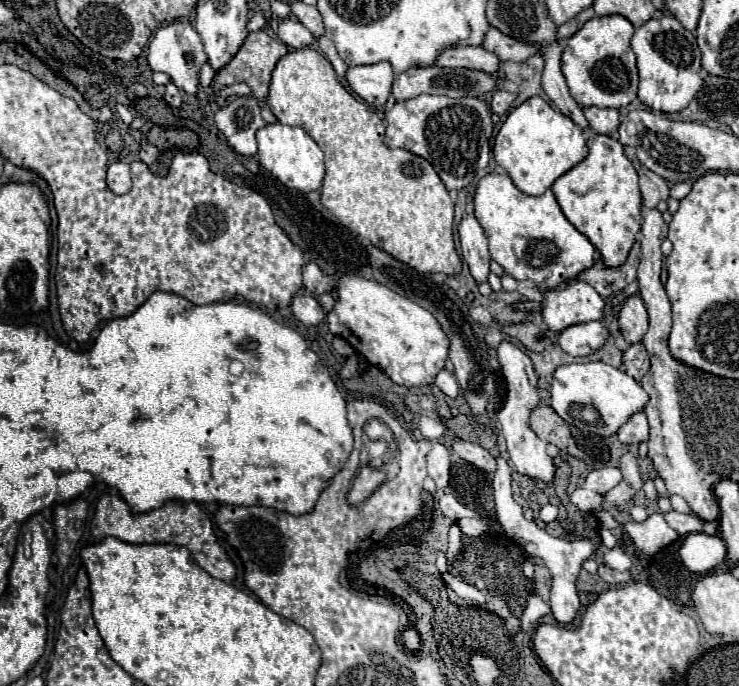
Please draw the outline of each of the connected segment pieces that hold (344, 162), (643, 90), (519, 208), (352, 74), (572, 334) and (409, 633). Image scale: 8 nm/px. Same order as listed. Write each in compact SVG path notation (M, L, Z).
M310 47L288 51L272 71L268 105L280 123L302 127L324 151L326 177L322 183L322 205L344 227L420 273L458 275L462 271L462 261L452 237L454 203L438 173L426 159L406 149L388 149L384 145L384 119L364 101L350 95L350 91L338 81L332 63L322 53Z
M672 15L650 19L632 35L632 51L638 61L638 98L644 105L662 113L680 113L688 107L702 87L700 77L700 49L696 37L680 25Z
M490 173L480 179L474 195L474 215L486 231L486 217L500 217L502 227L512 239L518 257L516 279L534 281L542 291L554 291L572 283L582 271L594 265L596 247L582 235L562 213L554 193L548 189L544 195L530 197L518 191L506 173Z
M376 63L376 65L360 65L350 67L346 73L346 79L350 87L368 103L374 107L382 107L392 91L394 83L394 71L390 63Z
M592 321L592 323L580 323L564 329L558 335L558 345L570 353L572 357L586 357L590 353L596 353L606 339L610 337L606 321Z
M406 629L406 631L402 633L402 643L404 643L410 651L416 651L416 649L420 649L421 647L420 635L418 635L414 629Z

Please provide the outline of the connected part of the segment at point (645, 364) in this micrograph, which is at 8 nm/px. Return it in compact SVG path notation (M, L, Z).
M642 343L630 345L622 355L622 363L624 363L624 371L630 377L634 377L636 381L640 381L650 369L650 359L648 359L648 353Z

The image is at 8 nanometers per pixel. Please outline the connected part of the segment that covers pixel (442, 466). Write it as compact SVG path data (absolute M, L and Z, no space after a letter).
M434 443L428 455L428 475L436 481L438 489L444 489L450 479L450 447L444 443Z

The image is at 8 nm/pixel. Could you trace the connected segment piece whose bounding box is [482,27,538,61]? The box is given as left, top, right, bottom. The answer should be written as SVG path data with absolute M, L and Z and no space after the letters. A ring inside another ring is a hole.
M496 27L488 29L482 47L486 51L498 55L500 61L526 61L530 55L538 53L536 47L532 47L528 43L520 43L520 41L496 31Z

